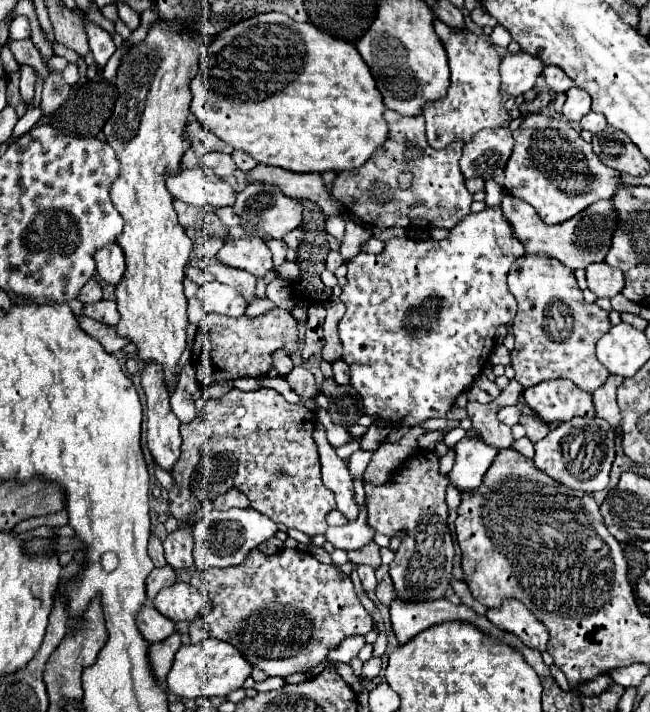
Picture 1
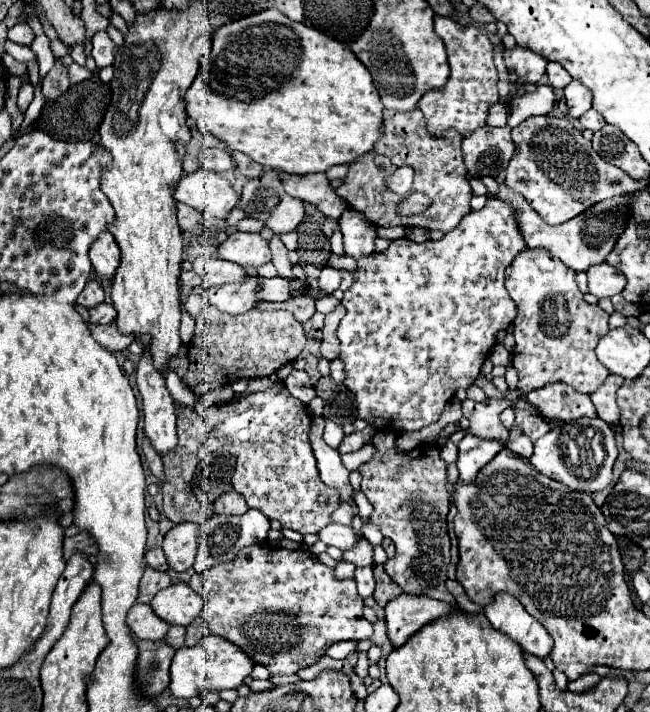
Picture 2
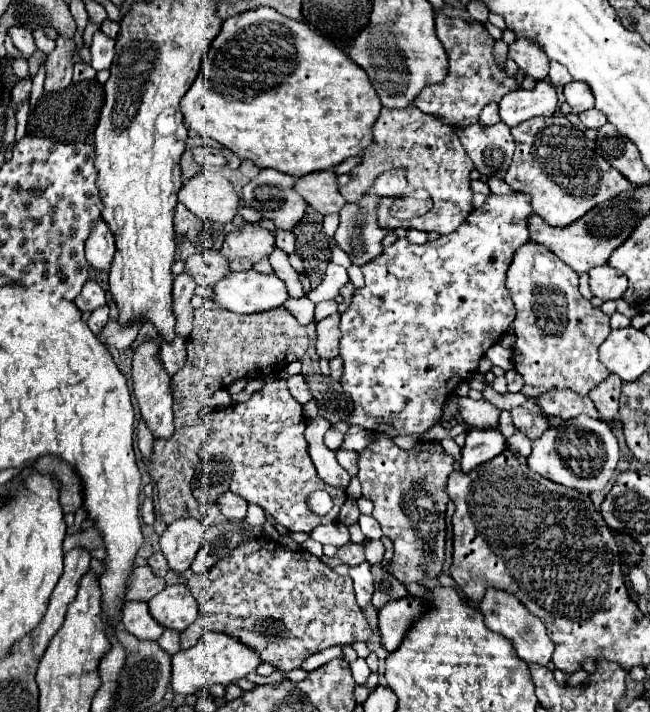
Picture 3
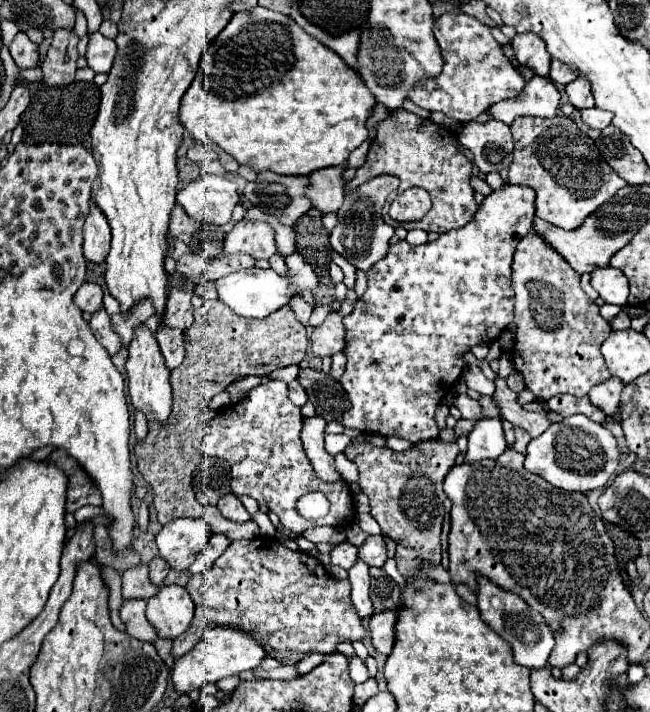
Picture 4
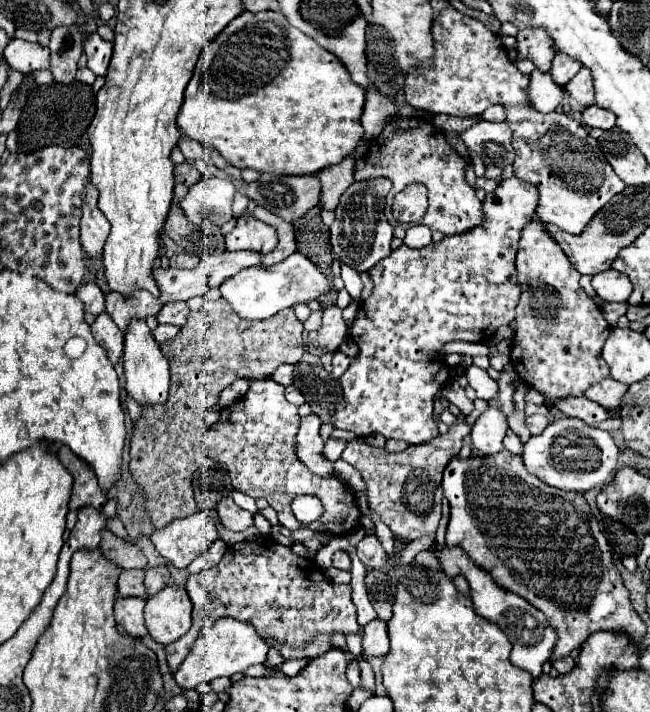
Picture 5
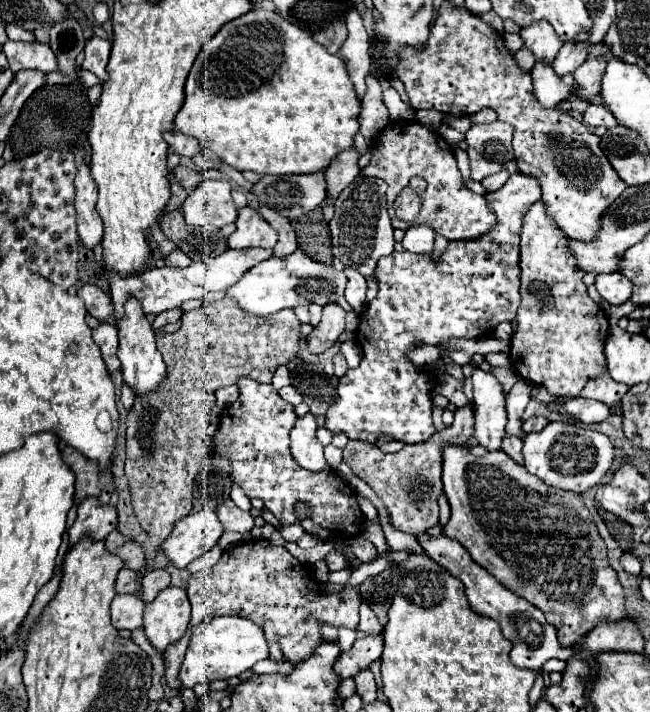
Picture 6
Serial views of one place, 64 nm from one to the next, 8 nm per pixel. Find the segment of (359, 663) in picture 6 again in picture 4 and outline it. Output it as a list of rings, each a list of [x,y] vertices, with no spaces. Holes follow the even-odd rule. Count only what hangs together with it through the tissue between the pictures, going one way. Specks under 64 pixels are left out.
[[[398,606],[388,608],[382,612],[376,612],[370,620],[370,630],[372,630],[372,644],[380,654],[390,654],[394,648],[394,630],[398,622]]]

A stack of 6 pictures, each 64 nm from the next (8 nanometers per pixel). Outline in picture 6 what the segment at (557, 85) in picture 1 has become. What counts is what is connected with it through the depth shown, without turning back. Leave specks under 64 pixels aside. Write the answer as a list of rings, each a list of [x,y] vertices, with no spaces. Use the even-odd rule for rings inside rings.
[[[564,44],[556,54],[552,68],[558,76],[566,76],[566,74],[572,74],[578,66],[582,66],[584,58],[586,58],[586,50],[582,50],[582,46]]]

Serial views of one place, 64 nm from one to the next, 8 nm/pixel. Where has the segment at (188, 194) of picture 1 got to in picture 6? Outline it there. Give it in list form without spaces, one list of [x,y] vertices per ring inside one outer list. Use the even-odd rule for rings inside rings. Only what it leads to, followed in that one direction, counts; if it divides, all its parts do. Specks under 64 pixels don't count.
[[[202,180],[182,204],[184,218],[190,226],[222,228],[236,220],[236,208],[228,180]]]

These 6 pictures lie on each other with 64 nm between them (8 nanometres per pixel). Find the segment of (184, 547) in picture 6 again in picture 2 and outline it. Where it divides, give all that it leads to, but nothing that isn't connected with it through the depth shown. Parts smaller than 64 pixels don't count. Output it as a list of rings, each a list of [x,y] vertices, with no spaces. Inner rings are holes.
[[[186,522],[186,524],[176,524],[166,536],[162,550],[166,554],[166,560],[172,570],[184,572],[194,564],[194,554],[198,546],[198,524]]]

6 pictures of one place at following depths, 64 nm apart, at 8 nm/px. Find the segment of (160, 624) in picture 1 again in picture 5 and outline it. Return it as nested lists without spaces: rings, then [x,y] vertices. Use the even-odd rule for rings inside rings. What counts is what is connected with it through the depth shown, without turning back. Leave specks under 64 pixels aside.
[[[118,598],[114,604],[116,624],[122,624],[126,632],[134,638],[142,638],[148,634],[144,624],[144,614],[142,614],[144,604],[146,600],[142,598]]]

